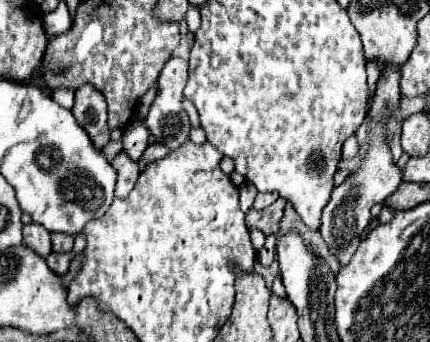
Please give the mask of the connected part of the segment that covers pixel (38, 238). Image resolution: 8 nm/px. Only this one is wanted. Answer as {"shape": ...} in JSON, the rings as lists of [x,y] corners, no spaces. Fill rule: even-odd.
{"shape":[[[37,223],[23,227],[23,243],[43,259],[51,253],[51,233]]]}

